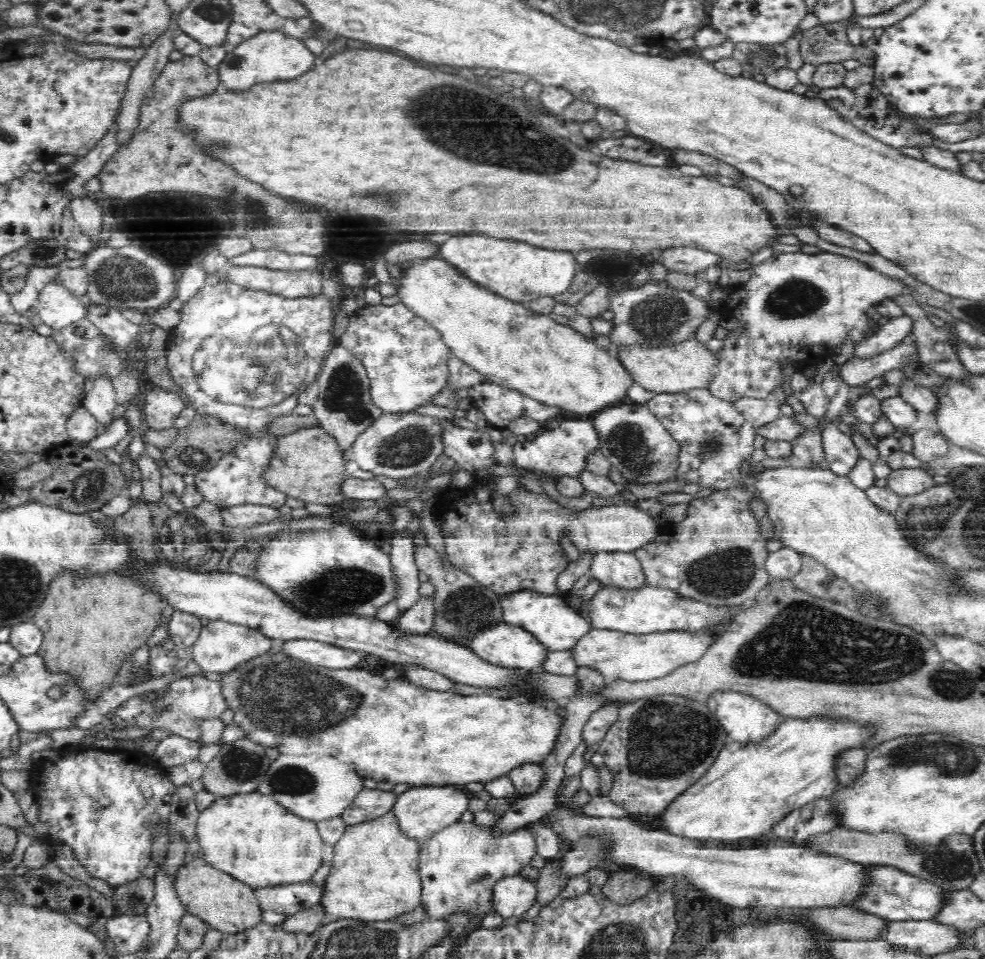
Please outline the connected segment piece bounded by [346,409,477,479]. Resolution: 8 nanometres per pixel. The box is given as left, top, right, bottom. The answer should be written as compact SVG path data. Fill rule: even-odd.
M417 409L408 412L382 413L356 437L346 450L347 458L358 466L378 476L408 479L417 476L422 470L430 470L440 456L445 454L444 432L448 428L476 430L477 425L467 417L437 418L422 414Z

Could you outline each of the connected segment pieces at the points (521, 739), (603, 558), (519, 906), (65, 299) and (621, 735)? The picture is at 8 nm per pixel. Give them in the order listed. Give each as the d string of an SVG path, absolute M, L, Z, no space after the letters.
M284 651L263 652L253 656L244 662L238 663L230 672L220 673L218 685L222 691L222 701L226 705L226 710L232 712L233 723L242 730L243 738L262 747L277 748L281 755L300 756L331 753L336 755L340 760L348 760L353 765L354 770L365 778L372 778L375 781L387 780L393 783L409 783L414 786L420 785L457 785L464 787L470 782L489 781L490 778L496 778L500 774L506 774L512 770L518 762L526 760L542 761L545 754L554 746L556 733L561 721L561 717L551 709L544 709L536 705L522 703L510 696L494 696L490 693L480 693L478 695L462 695L458 693L446 693L429 690L420 687L402 677L386 678L383 674L372 672L368 667L358 666L349 669L326 668L304 659L296 659Z
M598 551L589 572L606 587L638 592L649 586L634 552Z
M528 870L499 880L494 887L494 910L504 918L520 916L538 898L538 883Z
M54 281L40 292L38 296L37 317L43 325L53 330L62 330L70 324L86 319L87 310L79 297L70 294L68 290L58 287Z
M658 693L643 696L624 703L615 720L604 734L598 750L591 757L591 765L604 768L612 776L610 800L629 815L643 814L661 816L681 794L697 783L702 775L714 764L720 750L727 742L722 723L708 712L703 702L682 694Z

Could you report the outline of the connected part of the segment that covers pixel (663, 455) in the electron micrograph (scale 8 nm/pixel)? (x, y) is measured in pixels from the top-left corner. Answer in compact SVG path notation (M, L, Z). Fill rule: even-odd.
M631 401L606 408L592 416L601 432L600 453L611 463L627 485L668 483L678 480L681 444L647 409Z

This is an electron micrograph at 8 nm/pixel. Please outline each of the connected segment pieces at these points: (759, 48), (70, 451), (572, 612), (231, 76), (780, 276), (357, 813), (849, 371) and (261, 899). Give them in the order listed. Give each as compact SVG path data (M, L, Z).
M733 43L733 45L731 57L744 66L744 70L750 72L752 76L763 74L766 77L787 64L786 49L782 44L776 47L754 43Z
M70 436L42 450L42 461L49 466L49 474L34 486L36 500L71 513L84 514L88 510L100 509L120 494L126 478L120 464L114 464L103 450L96 450L88 442Z
M522 589L500 596L500 604L501 620L530 632L547 652L569 650L593 629L592 621L588 617L584 618L578 609L568 605L559 593L546 594L532 589Z
M276 29L262 31L228 49L226 58L218 67L218 74L221 76L220 87L243 89L260 81L294 78L310 70L314 66L314 58L316 54L304 44L303 39Z
M802 251L799 252L784 252L777 255L772 255L770 258L766 258L764 262L760 262L758 266L755 266L753 270L752 277L748 282L740 283L739 287L736 290L732 290L730 294L729 304L736 305L736 310L733 312L727 312L725 309L724 312L728 313L730 317L736 318L740 324L743 326L742 330L744 334L741 332L730 332L730 336L724 342L724 348L718 353L718 357L720 357L720 366L718 366L718 376L710 386L710 391L714 396L720 398L720 400L725 400L728 402L734 402L739 398L744 397L754 397L754 398L764 398L771 396L771 392L776 386L780 385L780 381L782 380L783 372L779 370L777 367L777 362L780 359L784 359L786 361L790 361L790 364L796 370L796 363L799 360L806 360L806 355L803 355L803 349L810 353L814 350L826 350L826 349L837 349L842 344L852 344L860 345L864 342L867 342L869 339L872 339L876 334L878 334L878 330L882 328L882 324L878 323L879 315L870 316L870 307L873 305L876 306L878 304L882 304L882 300L894 300L896 296L912 296L914 297L917 294L918 287L914 287L910 283L899 280L898 278L893 278L876 268L871 268L869 265L866 265L854 258L850 258L844 255L831 253L823 251L817 254L807 254Z
M364 788L341 816L347 826L358 825L391 812L397 800L398 794L393 789Z
M906 339L892 351L866 358L853 355L846 362L834 365L834 375L846 386L856 390L859 385L880 378L891 369L900 368L909 359L909 354L916 350L916 345Z
M302 881L290 884L254 887L255 897L262 910L273 910L290 916L311 907L321 900L316 884Z

